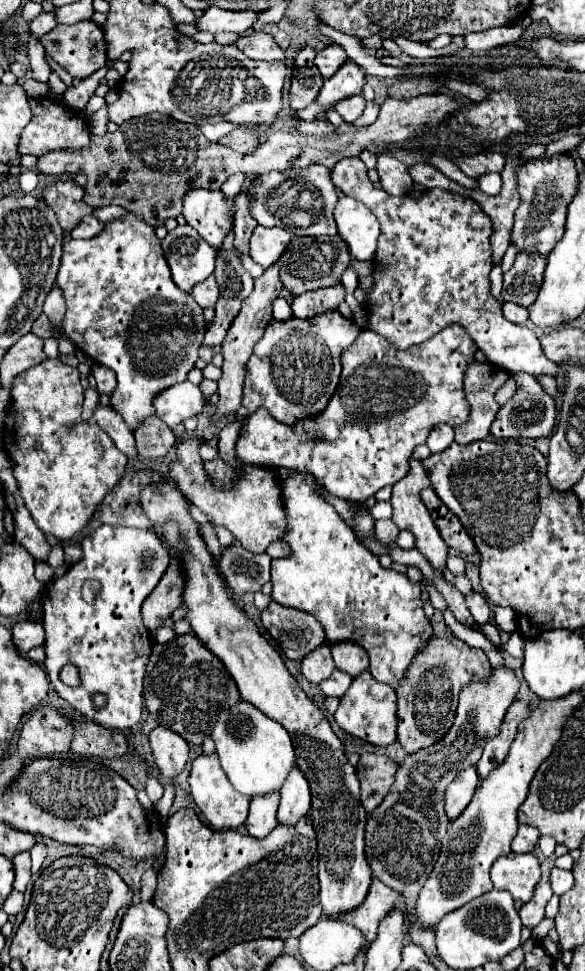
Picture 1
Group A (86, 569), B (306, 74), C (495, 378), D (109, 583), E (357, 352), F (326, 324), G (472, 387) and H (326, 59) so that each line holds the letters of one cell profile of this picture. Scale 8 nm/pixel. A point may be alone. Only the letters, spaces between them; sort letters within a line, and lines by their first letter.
A D
B
C G
E
F
H

